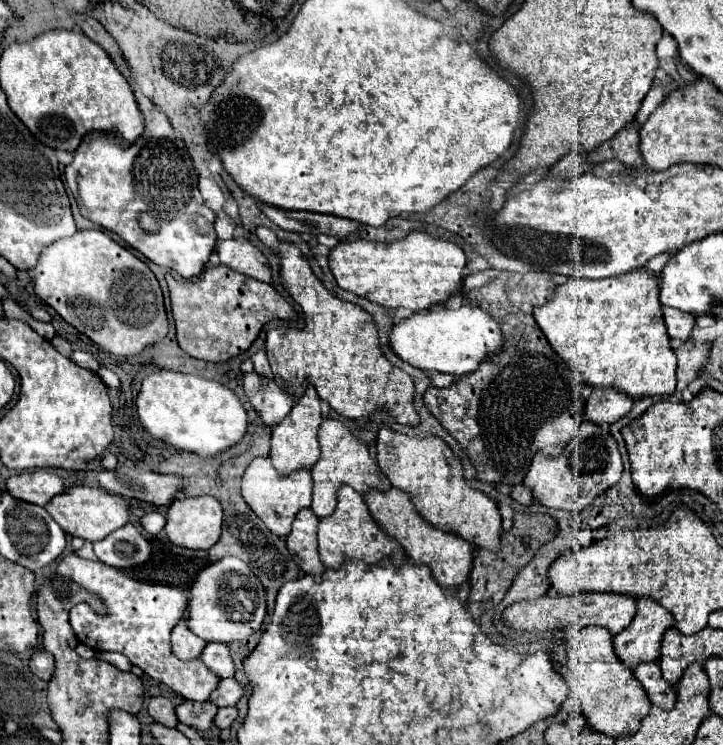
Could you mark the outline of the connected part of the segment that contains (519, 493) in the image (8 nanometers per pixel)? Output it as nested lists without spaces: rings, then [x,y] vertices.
[[[516,485],[516,487],[512,487],[510,497],[512,497],[514,501],[518,501],[520,505],[532,505],[532,503],[534,503],[532,491],[530,491],[526,485]]]

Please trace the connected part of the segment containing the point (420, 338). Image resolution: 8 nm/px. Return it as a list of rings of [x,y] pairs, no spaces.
[[[462,305],[458,309],[432,309],[420,311],[406,317],[402,323],[396,323],[388,335],[390,349],[406,363],[428,371],[440,371],[450,375],[466,375],[478,369],[480,361],[502,347],[500,325],[492,319],[490,313]]]

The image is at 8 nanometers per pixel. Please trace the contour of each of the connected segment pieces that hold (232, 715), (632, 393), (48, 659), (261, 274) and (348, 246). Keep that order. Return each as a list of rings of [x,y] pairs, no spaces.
[[[222,707],[222,709],[218,709],[214,723],[216,723],[218,729],[228,729],[232,725],[232,721],[236,719],[236,715],[238,715],[236,707]]]
[[[644,269],[630,271],[626,275],[610,279],[574,279],[556,287],[554,297],[534,309],[534,319],[546,335],[552,349],[582,377],[590,387],[612,387],[626,393],[632,399],[672,395],[676,389],[676,355],[670,349],[670,337],[666,333],[662,307],[658,301],[658,275],[650,275]]]
[[[36,651],[30,657],[30,671],[42,681],[50,681],[54,675],[54,657],[46,651]]]
[[[230,239],[230,241],[218,241],[216,251],[220,255],[220,263],[244,273],[248,277],[254,277],[264,283],[272,283],[272,271],[268,259],[258,251],[250,241]]]
[[[410,233],[402,241],[394,243],[378,243],[378,241],[368,241],[368,239],[342,239],[328,255],[328,267],[336,277],[338,287],[344,291],[356,293],[360,297],[366,297],[372,303],[378,303],[386,309],[398,309],[406,307],[410,311],[420,311],[420,309],[430,309],[430,305],[444,303],[448,297],[456,295],[462,285],[462,271],[464,271],[464,251],[448,241],[434,239],[426,233]]]

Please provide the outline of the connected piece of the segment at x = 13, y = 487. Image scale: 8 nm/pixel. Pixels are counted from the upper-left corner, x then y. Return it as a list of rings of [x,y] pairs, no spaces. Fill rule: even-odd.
[[[36,469],[36,471],[24,471],[8,477],[6,491],[16,499],[44,507],[54,495],[64,491],[64,483],[58,475]]]

